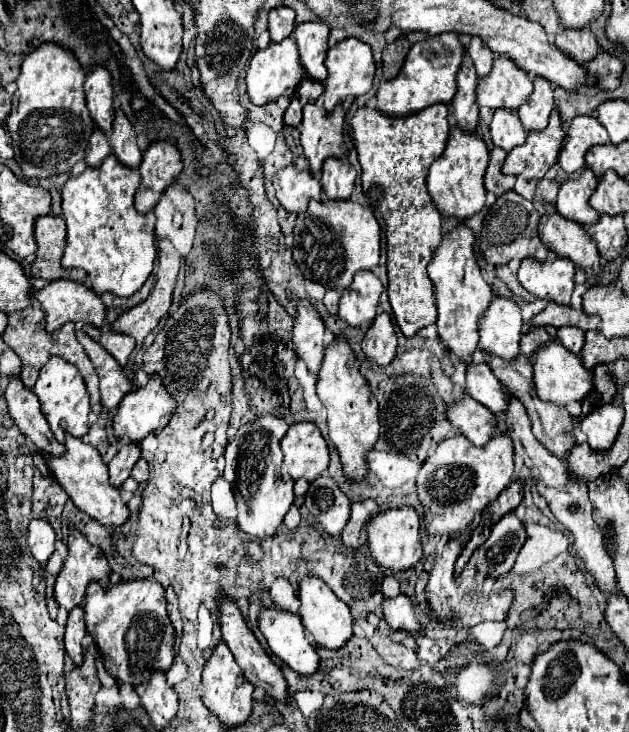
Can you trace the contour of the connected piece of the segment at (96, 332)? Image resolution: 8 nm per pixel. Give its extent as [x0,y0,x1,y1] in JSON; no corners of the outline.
[83,324,135,368]

